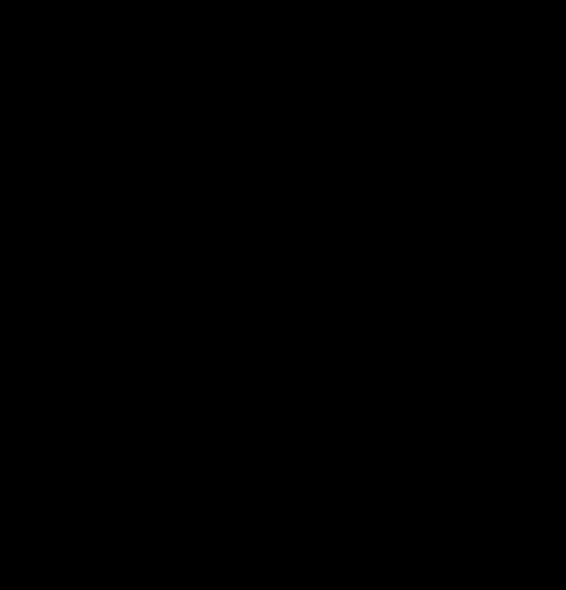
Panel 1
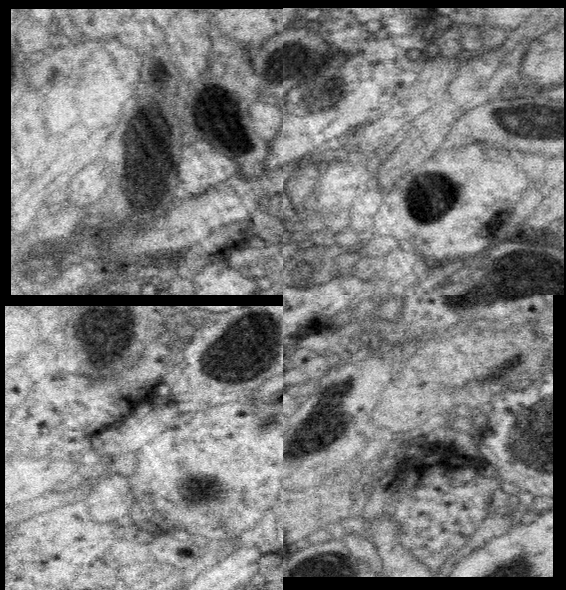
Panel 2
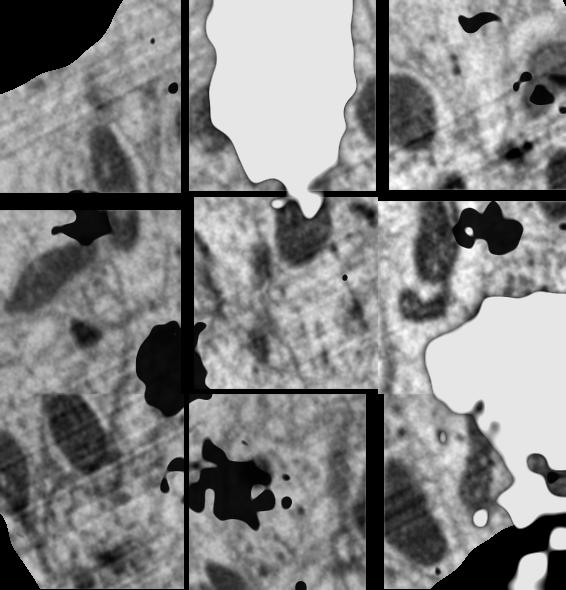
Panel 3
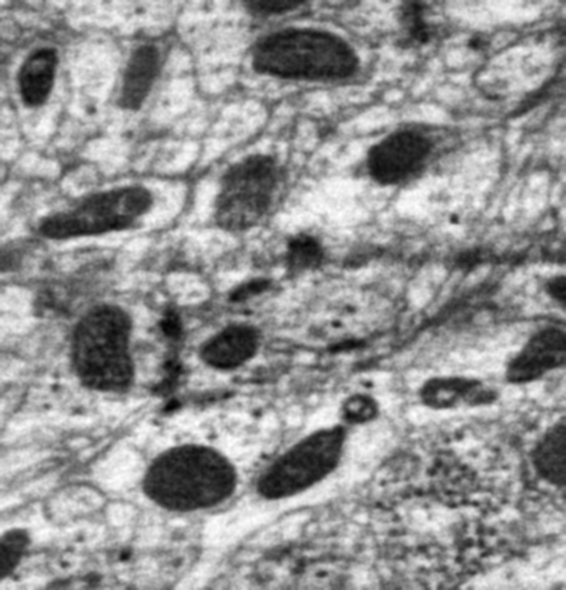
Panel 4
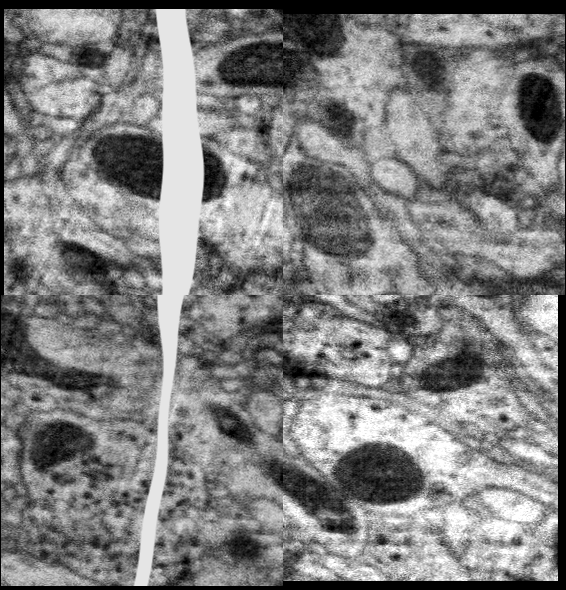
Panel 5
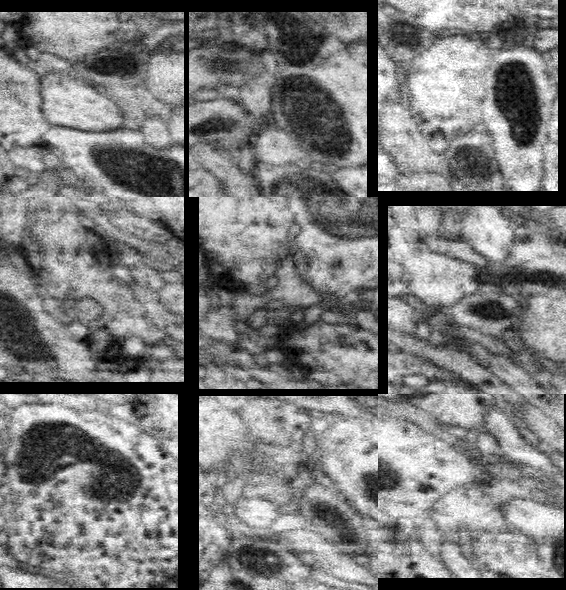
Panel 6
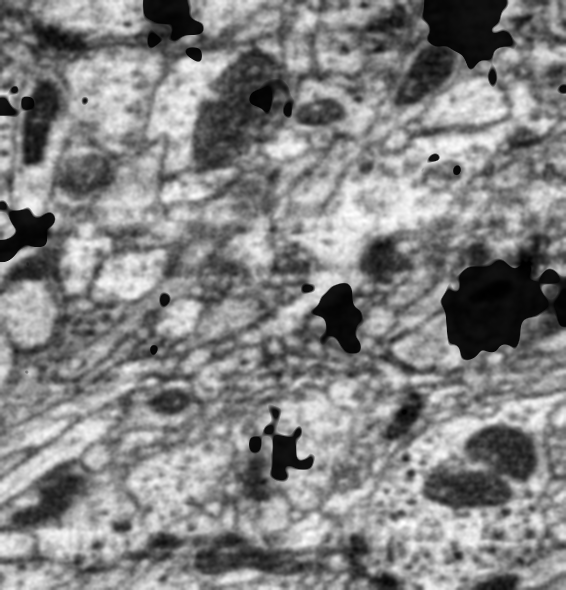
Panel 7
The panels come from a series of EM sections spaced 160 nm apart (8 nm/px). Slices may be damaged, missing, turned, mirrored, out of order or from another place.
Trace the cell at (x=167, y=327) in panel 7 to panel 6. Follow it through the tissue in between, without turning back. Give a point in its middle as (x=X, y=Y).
(x=393, y=311)

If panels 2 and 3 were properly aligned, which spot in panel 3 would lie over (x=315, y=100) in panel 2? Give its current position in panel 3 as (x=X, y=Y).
(x=121, y=429)

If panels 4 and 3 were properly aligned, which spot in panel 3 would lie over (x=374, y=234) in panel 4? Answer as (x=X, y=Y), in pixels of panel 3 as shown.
(x=265, y=404)

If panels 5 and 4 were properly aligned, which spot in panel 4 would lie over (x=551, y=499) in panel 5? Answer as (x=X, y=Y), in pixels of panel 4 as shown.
(x=21, y=508)

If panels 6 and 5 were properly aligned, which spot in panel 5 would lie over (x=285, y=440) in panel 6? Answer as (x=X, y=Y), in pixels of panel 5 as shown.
(x=282, y=433)

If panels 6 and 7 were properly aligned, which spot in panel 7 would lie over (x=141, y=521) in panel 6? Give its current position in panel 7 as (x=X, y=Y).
(x=414, y=523)

